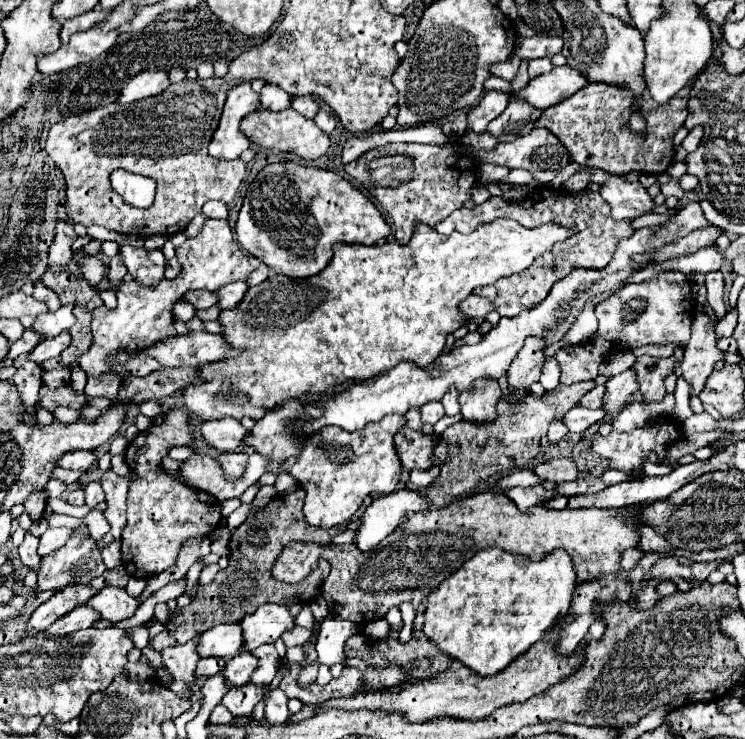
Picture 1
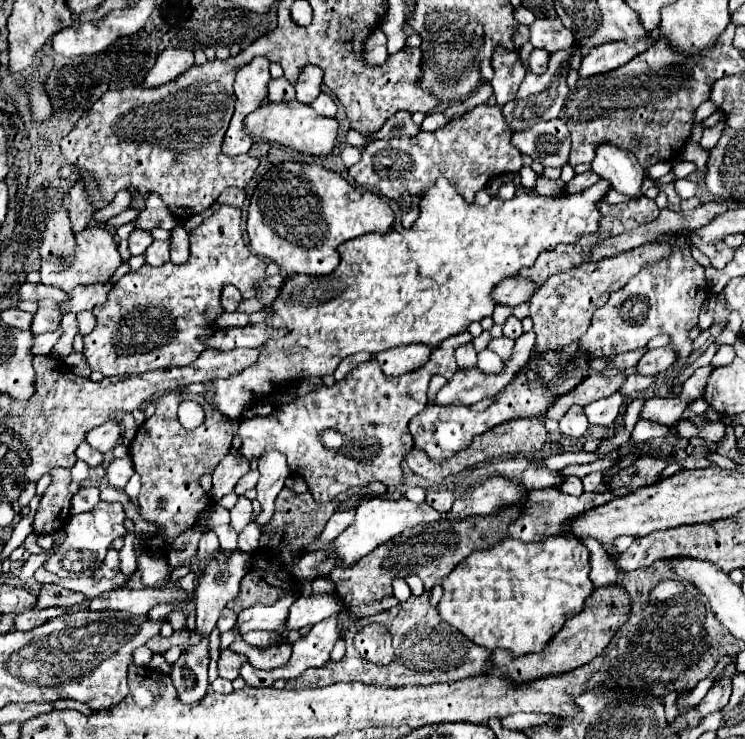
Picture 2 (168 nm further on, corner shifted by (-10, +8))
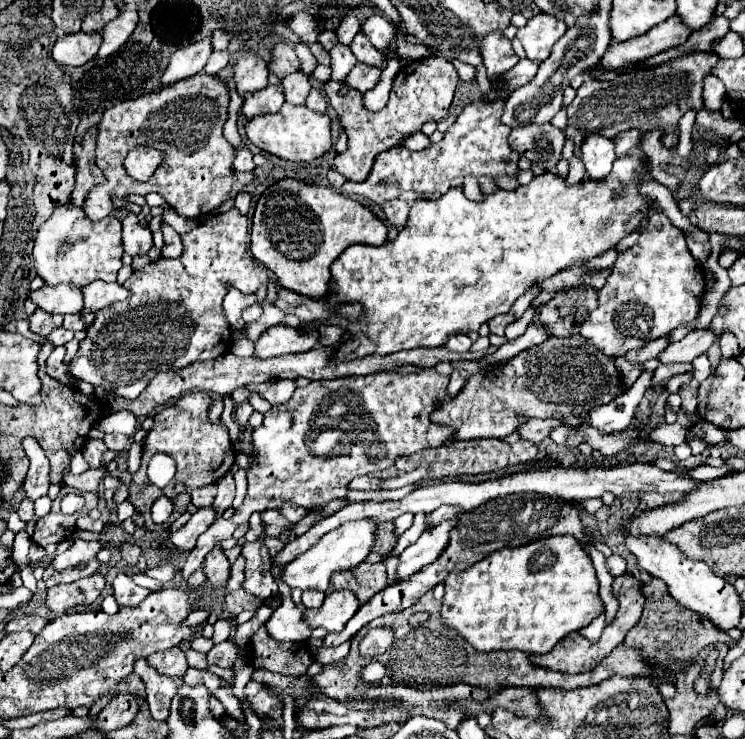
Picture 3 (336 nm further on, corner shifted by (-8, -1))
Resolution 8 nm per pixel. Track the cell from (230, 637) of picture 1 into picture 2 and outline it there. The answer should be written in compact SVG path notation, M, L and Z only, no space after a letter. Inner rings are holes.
M286 595L284 599L280 599L280 601L284 601L284 605L276 605L276 603L274 603L274 605L254 605L254 607L242 609L242 611L238 613L236 623L234 623L234 629L238 631L238 635L244 635L244 633L248 633L248 631L260 631L260 629L282 633L282 631L284 631L284 619L288 617L288 607L294 603L296 597L298 597L298 595Z

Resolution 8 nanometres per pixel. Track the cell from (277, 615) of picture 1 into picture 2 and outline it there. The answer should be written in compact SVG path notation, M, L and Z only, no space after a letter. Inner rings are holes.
M302 595L292 603L288 611L286 631L302 629L306 625L312 627L316 621L332 617L340 609L342 609L342 603L336 595Z

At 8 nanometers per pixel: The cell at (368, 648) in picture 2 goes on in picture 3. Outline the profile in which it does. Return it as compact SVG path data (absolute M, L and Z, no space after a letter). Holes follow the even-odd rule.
M374 628L368 630L368 634L360 642L360 654L362 656L378 656L388 650L392 644L392 630L390 628Z

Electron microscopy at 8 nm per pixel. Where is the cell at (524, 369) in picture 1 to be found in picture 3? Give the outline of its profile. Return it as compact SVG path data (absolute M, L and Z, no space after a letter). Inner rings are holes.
M576 288L560 292L548 304L542 306L538 320L552 336L570 336L578 332L582 320L598 304L598 292L592 288Z

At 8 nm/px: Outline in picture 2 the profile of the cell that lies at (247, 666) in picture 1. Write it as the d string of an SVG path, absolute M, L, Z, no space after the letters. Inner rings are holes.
M224 649L220 653L220 659L218 659L218 675L224 677L224 679L230 679L234 681L238 675L240 675L240 667L248 661L246 655L240 655L240 653L232 653L230 649Z

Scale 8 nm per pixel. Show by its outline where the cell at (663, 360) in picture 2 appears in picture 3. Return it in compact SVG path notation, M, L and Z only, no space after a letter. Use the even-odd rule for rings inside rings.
M710 326L688 332L680 342L672 342L658 358L662 364L668 362L692 362L696 356L702 356L716 342L716 334Z

